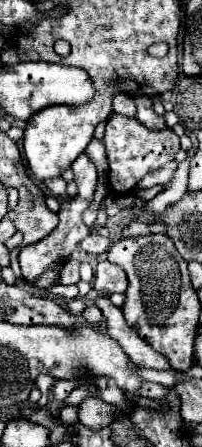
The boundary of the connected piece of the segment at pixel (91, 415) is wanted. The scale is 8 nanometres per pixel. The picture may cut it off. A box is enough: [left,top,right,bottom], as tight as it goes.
[79,397,119,431]

